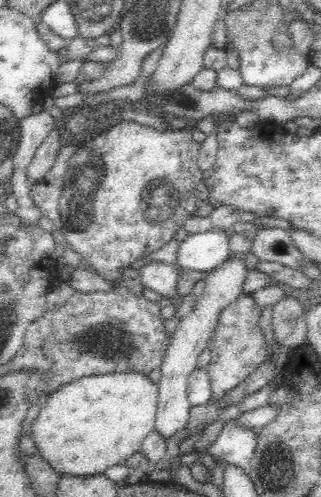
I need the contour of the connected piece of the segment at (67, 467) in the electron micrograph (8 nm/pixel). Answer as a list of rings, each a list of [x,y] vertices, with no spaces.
[[[137,372],[88,375],[61,386],[51,394],[45,408],[31,425],[32,439],[45,462],[59,473],[71,476],[98,475],[115,464],[125,464],[135,452],[140,452],[144,438],[154,430],[158,408],[158,386],[148,376]]]

